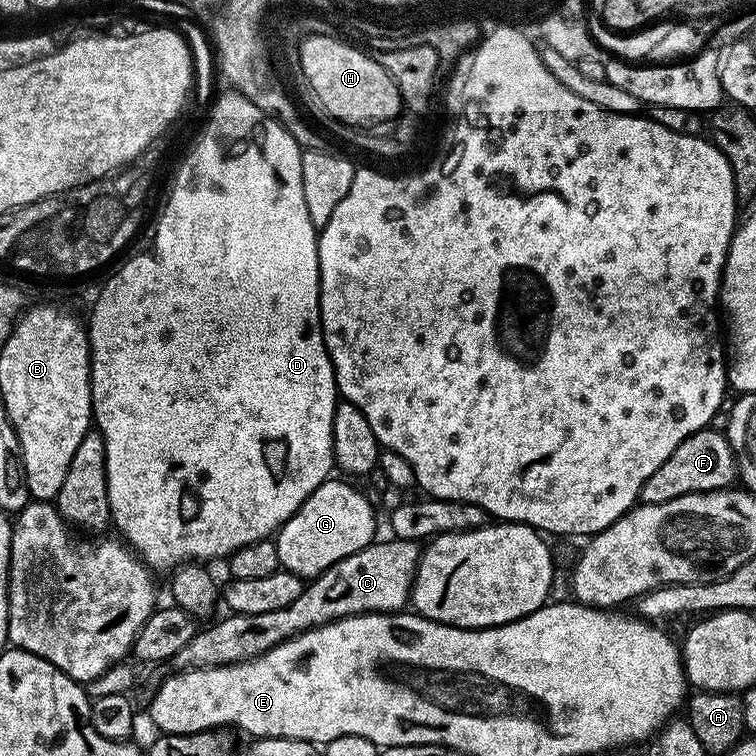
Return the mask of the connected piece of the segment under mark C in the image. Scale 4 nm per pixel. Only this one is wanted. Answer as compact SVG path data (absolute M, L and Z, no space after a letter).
M389 539L370 543L358 550L358 554L350 554L340 564L330 566L320 576L305 583L302 594L298 594L290 606L282 606L282 610L270 610L266 614L233 612L225 615L225 620L210 625L205 632L204 629L197 630L194 638L172 656L171 667L187 670L241 664L266 654L266 650L298 634L335 620L365 616L367 612L399 613L403 609L400 607L407 605L412 595L412 579L416 576L422 548L415 540Z

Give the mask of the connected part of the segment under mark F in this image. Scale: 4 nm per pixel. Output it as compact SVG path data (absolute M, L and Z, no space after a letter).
M712 426L703 428L682 441L674 454L670 454L670 458L666 458L666 462L662 462L662 466L658 466L650 478L646 478L640 491L639 503L670 502L670 498L682 498L682 494L733 487L738 480L736 459L727 435L723 431L715 432L714 429Z

